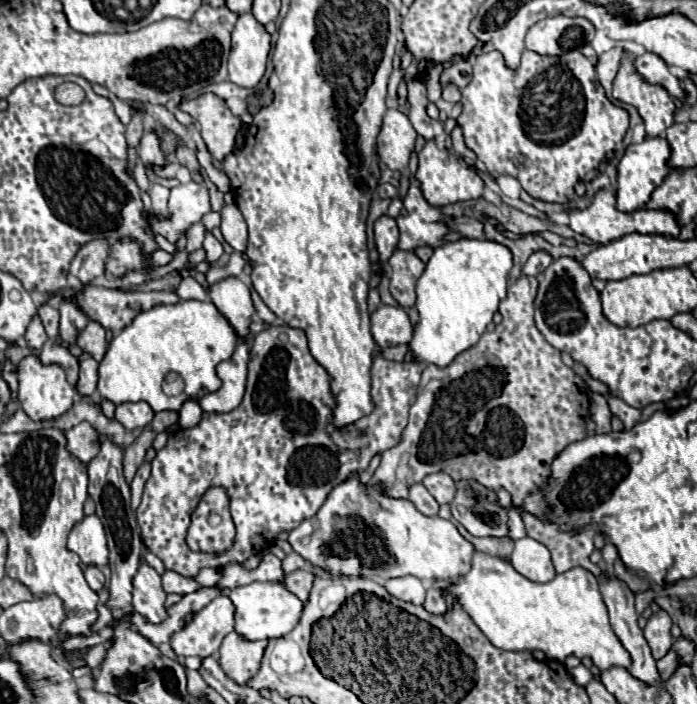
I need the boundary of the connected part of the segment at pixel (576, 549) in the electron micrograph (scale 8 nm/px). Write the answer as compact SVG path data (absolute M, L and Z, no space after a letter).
M521 513L521 515L527 527L527 535L535 541L541 541L551 551L551 561L557 573L565 573L573 567L583 567L591 571L593 575L601 575L601 567L591 563L589 559L589 555L595 549L593 547L593 535L595 535L593 527L585 527L579 533L575 531L561 533L557 525L553 523L543 523L527 513Z

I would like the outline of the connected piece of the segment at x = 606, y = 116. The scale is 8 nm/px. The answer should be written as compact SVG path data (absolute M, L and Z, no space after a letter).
M577 49L575 51L569 51L561 57L543 57L543 55L537 55L533 51L523 51L523 57L521 57L521 65L517 71L511 71L505 67L503 63L503 57L501 53L497 51L491 51L491 53L485 53L485 55L479 55L473 63L473 79L471 83L463 89L463 97L461 97L461 103L463 103L463 113L459 115L457 123L461 125L463 129L463 135L465 135L465 145L477 155L477 159L485 165L485 169L491 173L491 175L511 175L515 177L521 187L535 199L541 199L541 201L549 201L549 203L567 203L567 195L573 193L573 185L583 179L583 175L591 169L597 169L599 163L605 159L605 155L609 151L613 151L615 143L621 141L625 137L625 131L629 127L629 115L625 109L621 107L615 107L607 97L605 97L605 91L603 87L599 85L599 81L595 79L595 67L593 63L583 57Z

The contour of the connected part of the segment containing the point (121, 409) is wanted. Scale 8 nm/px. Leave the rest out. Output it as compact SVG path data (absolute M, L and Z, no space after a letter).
M139 401L139 403L121 403L115 409L115 419L127 429L145 427L153 421L153 417L155 417L155 411L143 401Z

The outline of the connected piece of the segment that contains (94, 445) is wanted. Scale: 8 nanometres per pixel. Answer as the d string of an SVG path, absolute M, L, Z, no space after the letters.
M79 423L65 431L67 449L81 461L91 461L99 453L99 439L97 431L89 423Z

